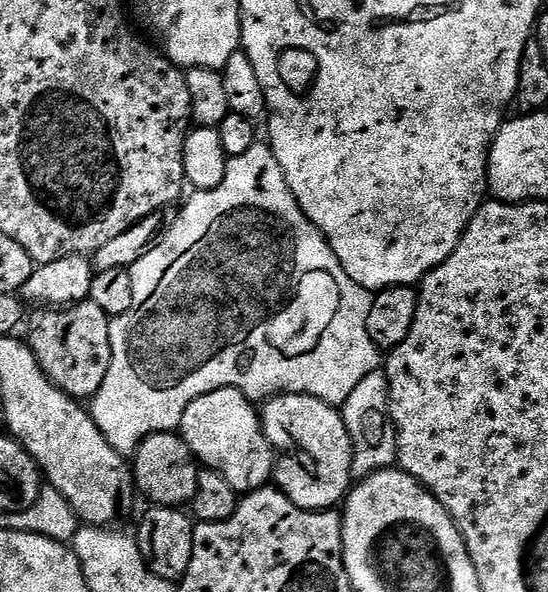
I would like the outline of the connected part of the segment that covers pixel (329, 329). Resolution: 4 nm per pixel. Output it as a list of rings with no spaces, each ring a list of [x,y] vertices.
[[[255,143],[248,147],[248,151],[244,151],[244,155],[229,158],[224,183],[220,183],[220,187],[194,191],[189,195],[190,198],[185,198],[186,206],[179,211],[178,218],[171,225],[169,222],[158,244],[152,246],[135,265],[130,266],[132,307],[110,322],[112,363],[108,367],[108,375],[104,375],[100,391],[92,398],[89,410],[104,439],[108,439],[114,450],[123,455],[137,453],[138,446],[148,435],[175,432],[181,426],[188,403],[217,389],[239,389],[255,403],[265,402],[284,393],[303,393],[340,407],[348,399],[348,395],[356,391],[360,379],[375,372],[380,365],[379,347],[372,343],[368,335],[368,311],[372,311],[374,302],[371,290],[360,287],[346,274],[340,259],[336,259],[332,247],[326,242],[326,236],[302,214],[302,208],[292,195],[288,179],[269,144]]]

